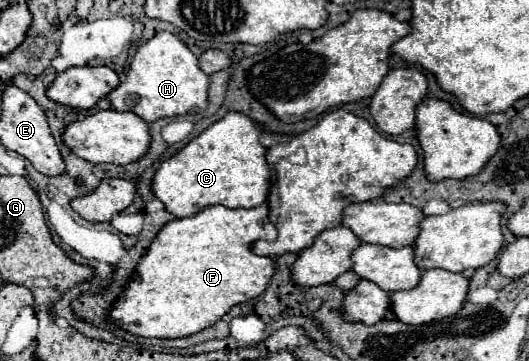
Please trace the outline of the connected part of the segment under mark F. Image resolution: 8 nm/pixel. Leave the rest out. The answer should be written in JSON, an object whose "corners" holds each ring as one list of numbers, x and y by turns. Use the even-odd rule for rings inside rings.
{"corners":[[266,203,252,209,228,209,224,205,212,205,194,217,182,217,166,223,138,261,142,263,142,275,136,273,130,279,126,289,114,301,108,317,118,329,140,337,176,339,202,331,204,327,222,319,234,305,252,301,266,289,274,273,274,263,270,257,250,253,250,245,264,237,276,237,276,229,268,219]]}

